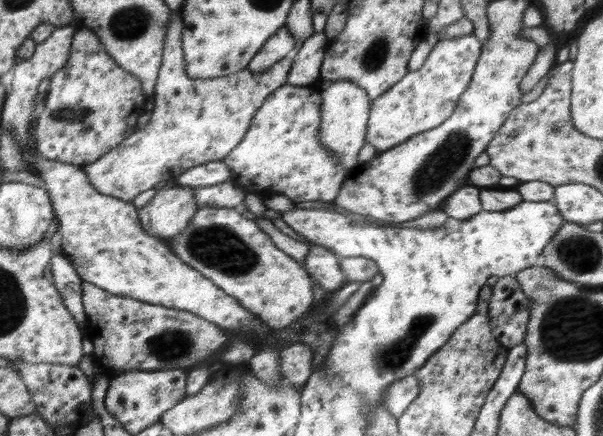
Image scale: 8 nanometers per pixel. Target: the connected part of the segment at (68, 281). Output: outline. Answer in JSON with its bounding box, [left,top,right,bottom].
[50,254,87,328]

